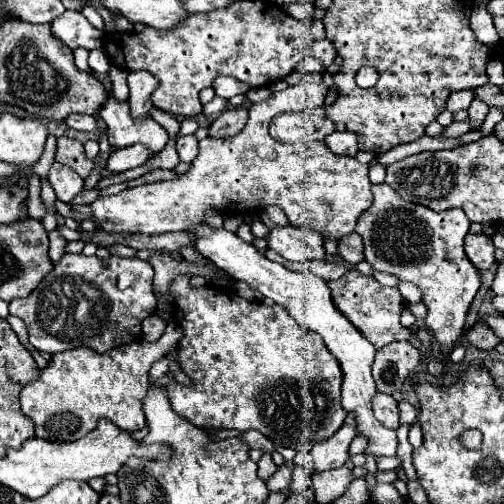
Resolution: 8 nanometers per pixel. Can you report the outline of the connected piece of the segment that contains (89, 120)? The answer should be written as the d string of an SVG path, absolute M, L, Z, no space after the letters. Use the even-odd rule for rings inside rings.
M71 114L65 118L65 124L69 128L75 128L75 130L85 130L85 132L97 132L99 126L95 122L93 116L87 116L87 114Z

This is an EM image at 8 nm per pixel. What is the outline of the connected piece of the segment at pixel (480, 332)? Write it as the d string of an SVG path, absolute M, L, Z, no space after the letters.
M477 322L469 332L467 332L467 338L473 346L481 348L481 350L491 350L495 348L497 344L501 344L499 336L485 324L485 322Z

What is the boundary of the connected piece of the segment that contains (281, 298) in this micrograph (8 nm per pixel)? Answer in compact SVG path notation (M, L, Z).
M207 224L197 226L191 230L195 234L195 250L203 254L205 258L213 260L213 264L221 270L225 270L235 280L243 280L251 284L251 288L259 290L263 296L271 298L273 302L287 308L287 312L301 324L305 330L317 332L329 352L337 358L341 370L343 370L343 394L341 394L341 406L345 412L355 416L355 432L357 436L367 438L365 454L371 454L375 458L379 456L395 456L397 454L397 434L393 430L387 430L371 410L371 398L375 396L375 380L371 376L371 364L375 358L375 346L371 346L369 340L363 338L363 334L335 308L329 288L325 280L313 274L301 274L291 272L283 268L277 262L271 262L265 258L263 252L259 252L253 244L243 242L237 234L227 230L213 230Z

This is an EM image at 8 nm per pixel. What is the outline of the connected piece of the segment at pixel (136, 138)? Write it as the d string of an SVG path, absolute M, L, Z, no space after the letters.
M111 92L97 114L107 124L107 136L113 148L145 144L151 154L157 154L167 144L167 130L163 126L159 126L149 116L135 120L131 116L127 100L117 100Z

